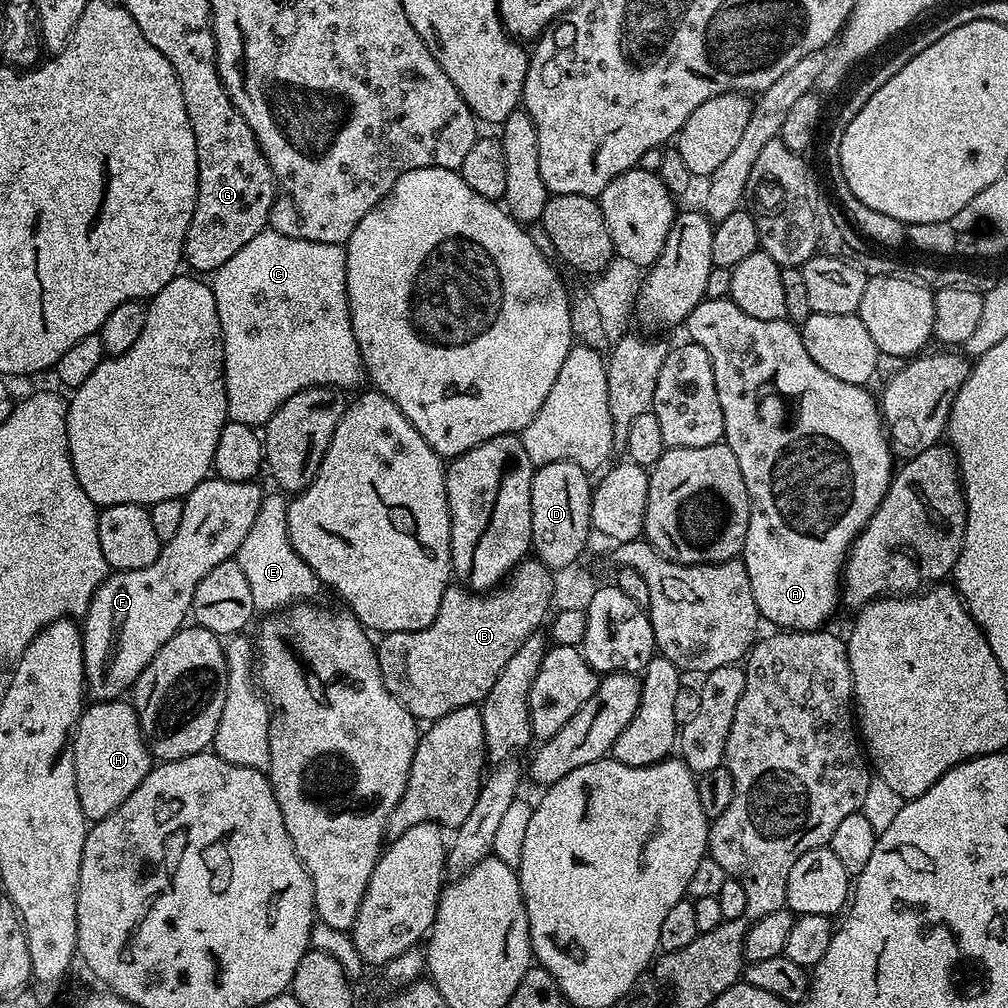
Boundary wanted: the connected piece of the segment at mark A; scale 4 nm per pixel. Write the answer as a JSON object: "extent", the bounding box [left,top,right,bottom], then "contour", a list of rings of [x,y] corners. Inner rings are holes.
{"extent":[686,298,894,632],"contour":[[[705,298],[689,314],[686,321],[688,328],[687,339],[693,344],[702,346],[706,354],[710,354],[710,362],[714,370],[714,386],[718,390],[718,402],[722,402],[722,418],[724,419],[723,443],[738,458],[738,470],[742,470],[742,478],[746,482],[746,490],[750,498],[750,526],[746,530],[746,542],[742,553],[742,563],[746,574],[750,578],[750,590],[754,594],[754,602],[758,606],[761,617],[768,620],[780,630],[790,632],[815,632],[823,629],[824,624],[832,616],[832,611],[842,600],[842,573],[844,562],[848,558],[848,551],[858,534],[870,522],[874,510],[882,502],[886,490],[890,486],[894,475],[894,457],[892,446],[888,442],[888,434],[884,426],[884,418],[880,414],[880,405],[875,395],[871,396],[869,390],[862,384],[851,384],[826,374],[810,354],[806,354],[806,346],[800,337],[799,327],[793,321],[763,320],[750,318],[737,306],[731,298],[710,300]]]}

